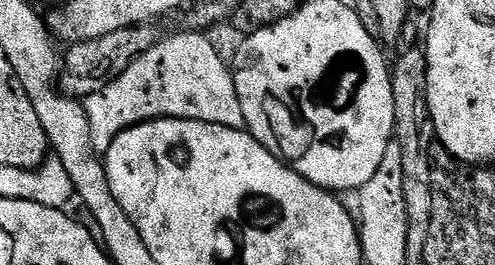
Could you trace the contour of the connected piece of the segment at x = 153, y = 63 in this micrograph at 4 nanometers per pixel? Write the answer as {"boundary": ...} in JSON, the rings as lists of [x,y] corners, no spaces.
{"boundary":[[[183,32],[156,42],[142,55],[135,57],[126,68],[113,74],[101,85],[98,92],[83,100],[87,121],[94,133],[106,131],[107,136],[113,137],[124,128],[141,121],[152,121],[162,117],[218,123],[219,126],[228,126],[231,129],[241,129],[245,126],[241,104],[238,103],[237,91],[227,62],[222,61],[217,49],[203,32]]]}

